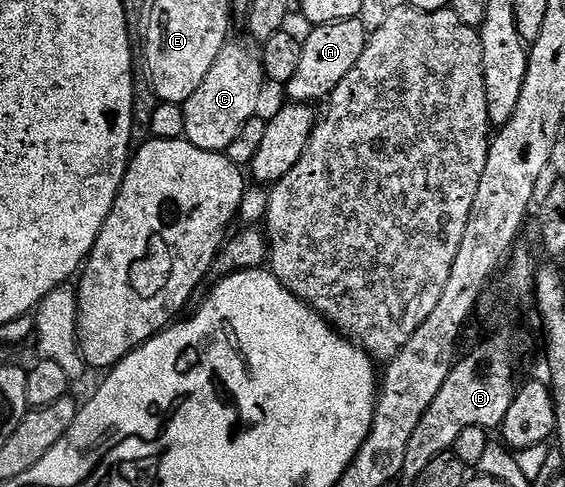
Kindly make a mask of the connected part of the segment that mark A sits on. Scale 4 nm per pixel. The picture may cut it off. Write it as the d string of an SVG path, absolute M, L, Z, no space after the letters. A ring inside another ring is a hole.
M354 18L340 20L336 24L327 24L314 27L308 33L301 45L301 57L299 66L296 67L295 76L287 85L289 96L297 104L289 104L269 124L261 145L257 148L257 157L253 160L254 181L276 182L288 174L291 166L299 162L303 150L313 133L315 115L307 105L312 100L324 101L333 95L334 90L347 78L351 66L359 62L359 54L363 54L367 39L367 28L360 24L361 20Z

